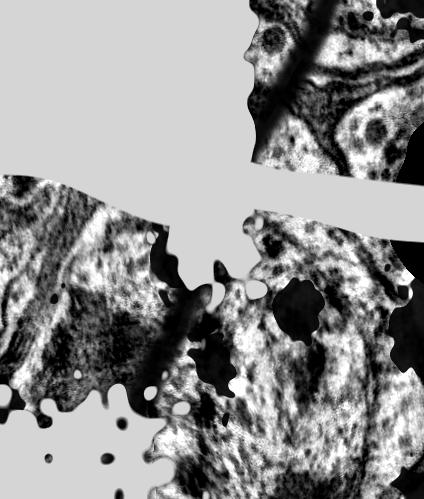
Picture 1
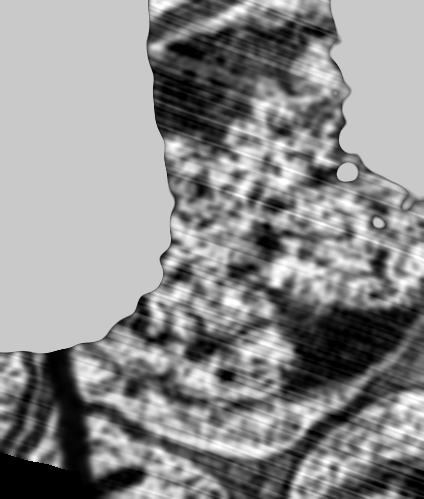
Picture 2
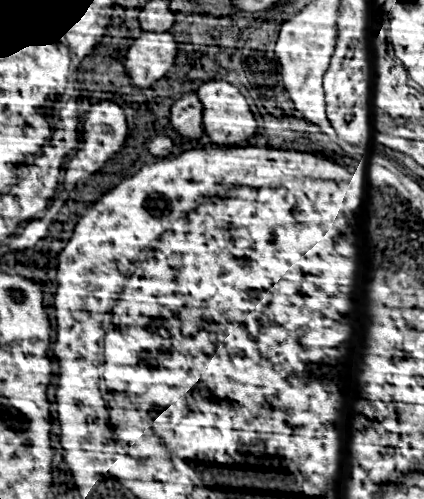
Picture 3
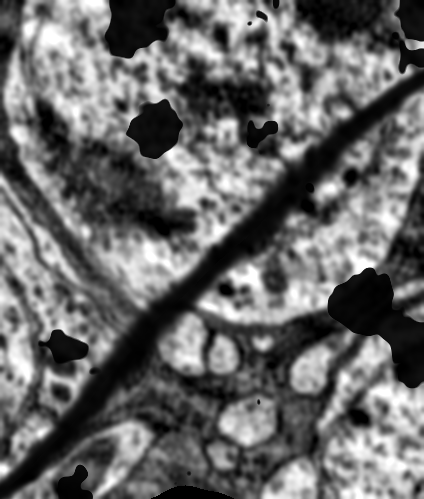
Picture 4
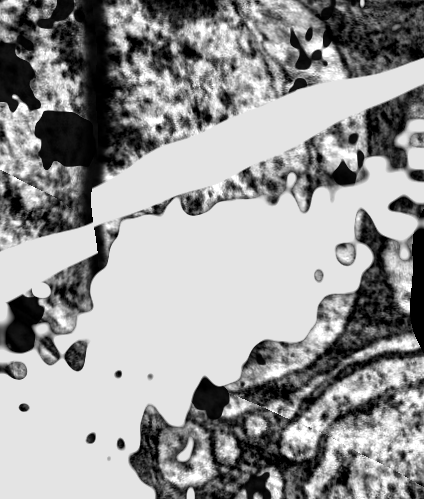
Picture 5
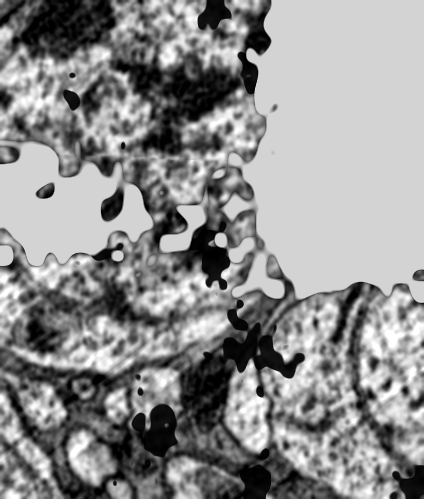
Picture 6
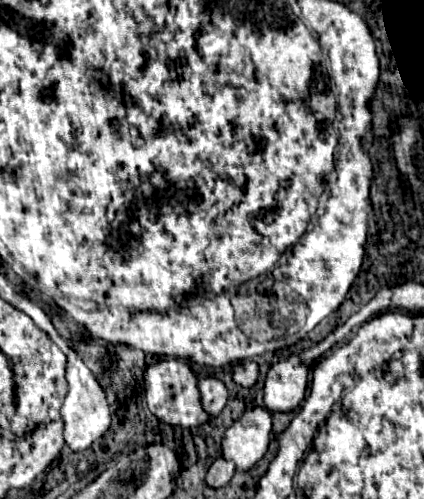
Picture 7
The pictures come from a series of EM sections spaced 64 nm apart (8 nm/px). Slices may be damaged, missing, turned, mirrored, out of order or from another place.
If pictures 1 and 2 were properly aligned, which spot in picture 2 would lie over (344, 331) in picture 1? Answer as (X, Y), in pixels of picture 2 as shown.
(177, 378)

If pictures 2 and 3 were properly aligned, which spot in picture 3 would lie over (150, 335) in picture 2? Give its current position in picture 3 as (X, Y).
(147, 360)

